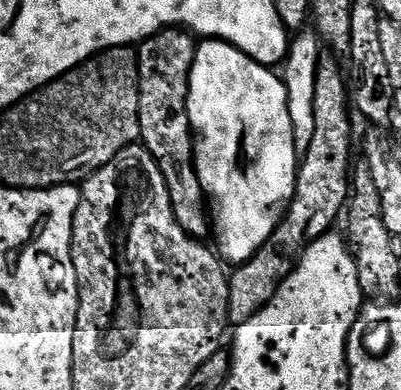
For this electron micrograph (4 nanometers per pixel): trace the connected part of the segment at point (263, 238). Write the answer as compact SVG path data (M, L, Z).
M207 38L195 49L193 70L189 82L189 98L187 99L189 122L191 123L195 146L195 169L209 205L209 220L213 225L213 236L215 232L215 240L219 243L219 248L217 247L218 255L231 266L244 264L246 260L253 258L253 254L257 254L267 245L267 240L275 233L275 229L278 228L280 220L283 219L286 213L288 204L295 196L295 178L299 174L301 156L295 147L295 139L293 138L293 122L289 118L289 106L287 105L287 87L276 73L274 76L271 72L274 71L268 65L257 63L253 57L247 56L241 50L230 47L224 40Z

